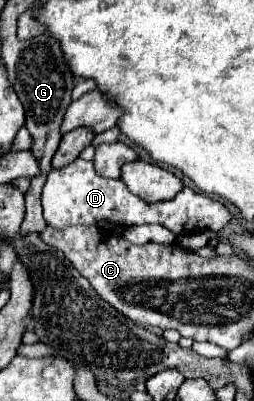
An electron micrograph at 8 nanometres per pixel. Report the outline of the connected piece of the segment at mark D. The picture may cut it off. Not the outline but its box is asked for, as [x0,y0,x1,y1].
[42,159,230,235]

